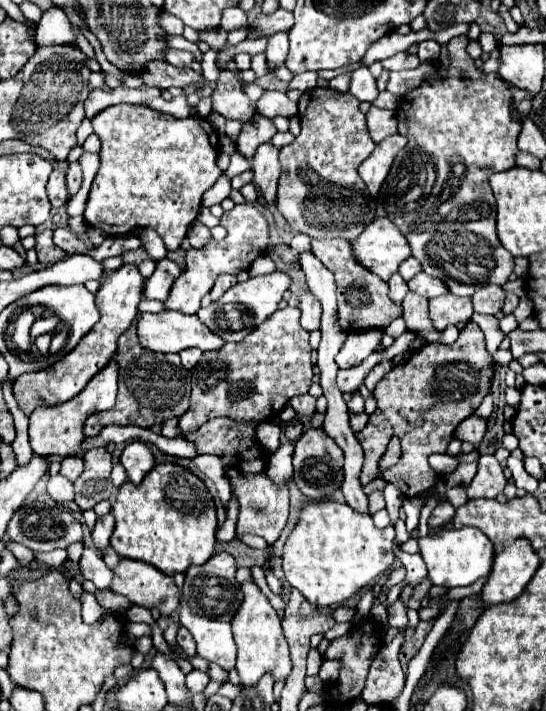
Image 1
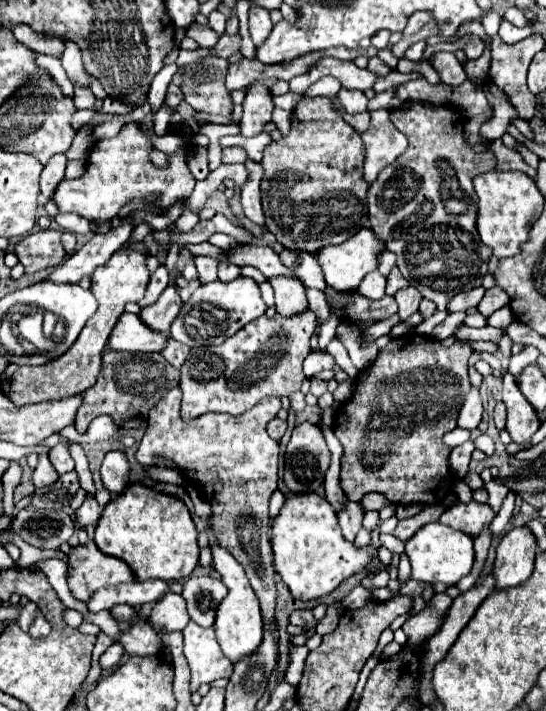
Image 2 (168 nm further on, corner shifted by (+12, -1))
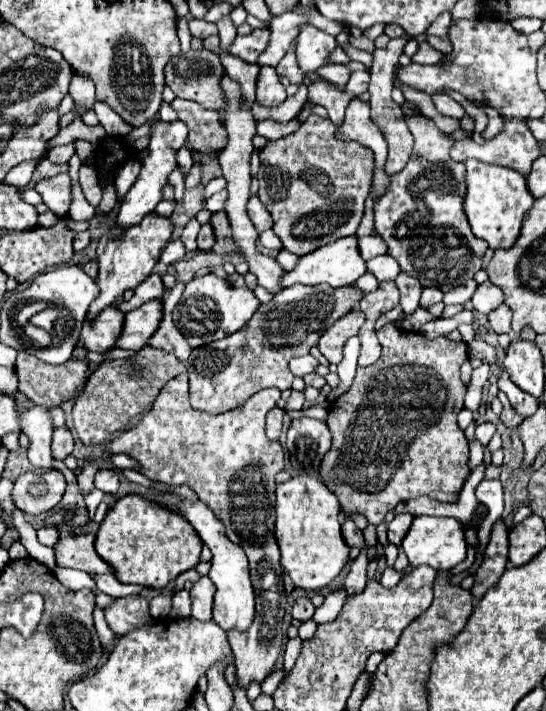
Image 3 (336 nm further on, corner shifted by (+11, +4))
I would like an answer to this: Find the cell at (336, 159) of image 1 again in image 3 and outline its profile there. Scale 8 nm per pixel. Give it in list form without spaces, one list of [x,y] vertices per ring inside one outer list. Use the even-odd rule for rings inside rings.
[[[317,118],[315,122],[305,120],[297,132],[287,138],[269,142],[261,152],[261,170],[257,180],[261,184],[261,202],[275,220],[275,234],[283,242],[285,250],[303,256],[329,242],[345,236],[353,236],[361,218],[363,204],[371,190],[373,178],[373,152],[359,142],[341,142],[335,138],[337,126],[329,118]]]

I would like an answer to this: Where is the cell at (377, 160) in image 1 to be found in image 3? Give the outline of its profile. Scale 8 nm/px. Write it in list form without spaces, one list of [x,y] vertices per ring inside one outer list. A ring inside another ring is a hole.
[[[393,38],[389,40],[389,44],[385,48],[375,48],[373,52],[373,66],[371,66],[371,82],[369,82],[369,106],[371,106],[371,118],[373,122],[379,126],[379,130],[383,132],[387,144],[389,144],[389,158],[385,164],[387,174],[397,174],[405,168],[405,164],[409,162],[411,156],[411,148],[413,148],[413,136],[405,124],[405,116],[399,108],[399,104],[395,104],[391,100],[391,90],[393,90],[393,76],[395,76],[395,66],[399,62],[399,56],[403,54],[403,46],[407,44],[405,38]]]

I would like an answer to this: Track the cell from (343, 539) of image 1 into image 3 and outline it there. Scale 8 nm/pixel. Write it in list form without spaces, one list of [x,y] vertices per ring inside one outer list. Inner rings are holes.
[[[301,474],[277,484],[275,538],[281,550],[281,566],[295,586],[315,590],[327,586],[349,562],[349,546],[341,536],[341,506],[335,494],[315,476]]]

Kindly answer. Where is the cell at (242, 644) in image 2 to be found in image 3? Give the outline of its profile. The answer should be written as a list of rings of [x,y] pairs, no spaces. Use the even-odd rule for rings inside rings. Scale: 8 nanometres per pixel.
[[[157,482],[151,488],[151,494],[153,494],[153,500],[159,496],[159,500],[155,500],[159,506],[163,506],[175,514],[181,514],[185,520],[189,520],[189,524],[195,528],[195,532],[199,534],[203,544],[207,544],[209,550],[213,552],[211,570],[209,570],[209,580],[217,586],[215,602],[213,602],[213,622],[219,624],[225,632],[229,632],[233,628],[247,630],[249,624],[253,622],[253,614],[255,614],[255,594],[253,594],[253,586],[249,580],[249,564],[247,564],[247,556],[245,556],[243,548],[233,544],[227,538],[225,526],[221,526],[221,520],[217,520],[217,516],[205,502],[183,500],[177,494],[173,494],[167,484],[161,484],[161,482]]]

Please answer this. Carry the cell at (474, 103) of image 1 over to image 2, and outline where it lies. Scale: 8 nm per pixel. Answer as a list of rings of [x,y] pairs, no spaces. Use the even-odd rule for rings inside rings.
[[[412,103],[402,105],[400,109],[390,111],[390,119],[398,131],[408,137],[408,149],[388,167],[380,171],[380,177],[368,187],[368,217],[372,229],[386,243],[388,251],[398,255],[398,269],[416,289],[430,301],[438,305],[436,313],[422,321],[416,331],[420,335],[430,335],[432,329],[442,323],[448,315],[448,301],[472,287],[482,285],[482,277],[488,273],[488,259],[492,251],[480,241],[476,233],[476,193],[472,187],[472,179],[476,173],[496,169],[496,157],[490,151],[476,153],[474,147],[466,141],[464,123],[458,117],[456,107],[450,105],[434,105],[434,103]]]

